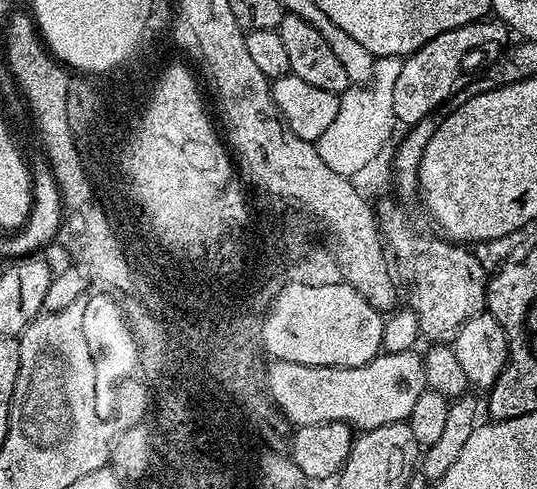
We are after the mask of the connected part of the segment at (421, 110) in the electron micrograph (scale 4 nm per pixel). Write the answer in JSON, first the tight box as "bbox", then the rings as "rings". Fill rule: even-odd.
{"bbox":[393,18,511,126],"rings":[[[486,18],[467,26],[459,26],[455,30],[447,30],[439,34],[439,38],[431,38],[431,42],[404,57],[393,91],[394,117],[398,121],[401,119],[405,126],[412,126],[438,111],[444,100],[452,98],[465,63],[473,64],[480,56],[486,56],[486,61],[489,62],[498,59],[510,43],[509,36],[511,37],[510,29],[500,20]]]}

